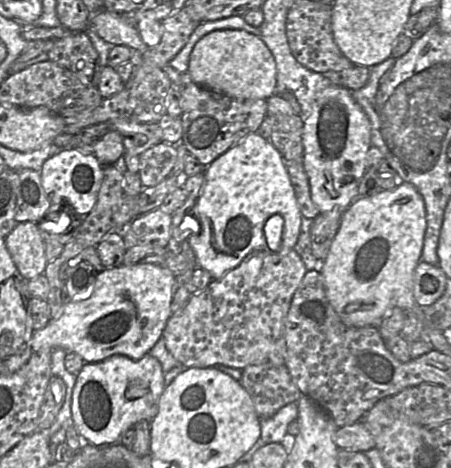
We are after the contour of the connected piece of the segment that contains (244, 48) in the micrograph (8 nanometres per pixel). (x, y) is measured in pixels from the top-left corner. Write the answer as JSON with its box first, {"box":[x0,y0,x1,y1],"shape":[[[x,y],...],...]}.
{"box":[186,30,277,100],"shape":[[[215,30],[202,37],[191,52],[186,73],[194,83],[238,100],[267,100],[277,83],[271,51],[260,37],[245,30]]]}

